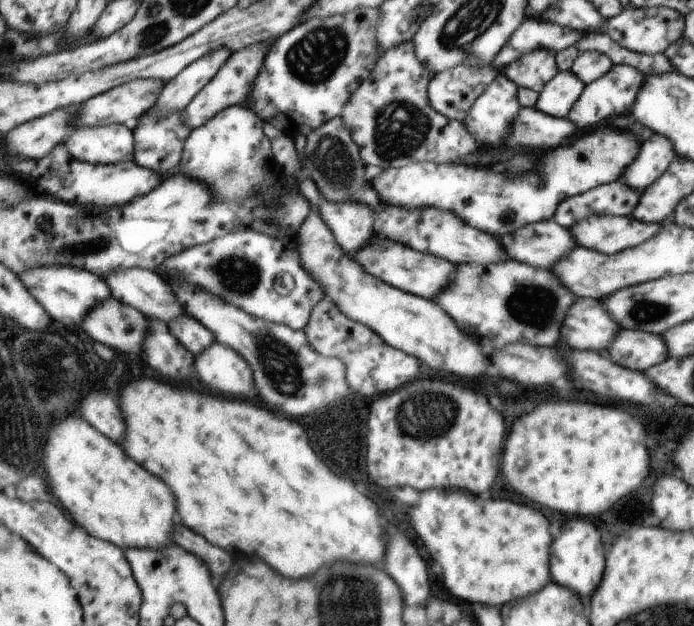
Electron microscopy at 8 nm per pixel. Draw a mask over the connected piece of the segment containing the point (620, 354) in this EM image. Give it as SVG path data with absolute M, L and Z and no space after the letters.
M633 329L621 330L621 336L609 346L609 356L623 368L641 372L663 362L668 352L660 335Z

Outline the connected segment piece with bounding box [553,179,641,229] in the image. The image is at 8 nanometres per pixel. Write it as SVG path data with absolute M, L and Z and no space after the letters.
M617 179L564 200L556 208L553 219L558 225L569 229L575 222L591 214L629 217L639 202L640 193Z

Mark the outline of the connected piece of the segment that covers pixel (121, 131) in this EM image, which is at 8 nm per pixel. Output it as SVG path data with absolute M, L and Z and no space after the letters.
M123 124L76 128L66 143L77 160L91 164L133 161L136 153L134 130Z

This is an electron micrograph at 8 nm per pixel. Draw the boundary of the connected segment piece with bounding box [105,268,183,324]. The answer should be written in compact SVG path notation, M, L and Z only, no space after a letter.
M133 268L125 272L119 270L105 278L117 300L139 308L147 318L169 324L183 314L183 306L177 302L171 286L157 272Z

